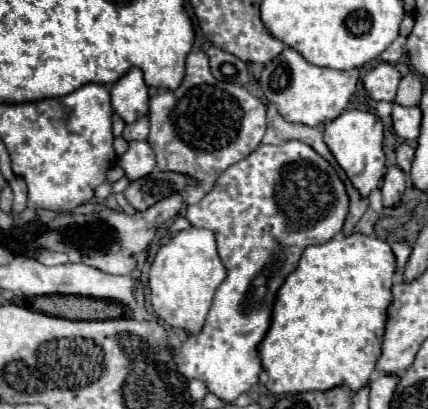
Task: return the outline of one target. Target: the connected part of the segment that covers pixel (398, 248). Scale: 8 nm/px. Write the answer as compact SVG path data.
M395 242L391 247L396 257L397 269L399 269L397 275L401 277L402 269L411 254L411 248L405 242Z

